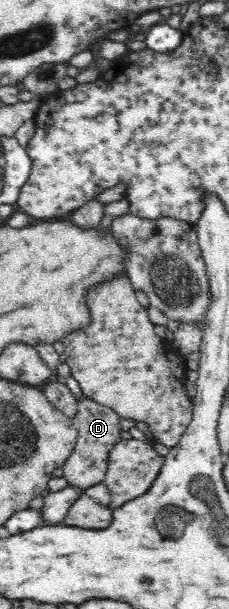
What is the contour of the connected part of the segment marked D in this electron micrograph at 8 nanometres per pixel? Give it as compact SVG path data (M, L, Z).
M82 395L77 400L76 415L72 417L73 426L77 429L77 443L72 455L62 465L63 476L75 487L87 491L88 487L104 481L111 449L121 441L120 416L104 405L92 402Z

